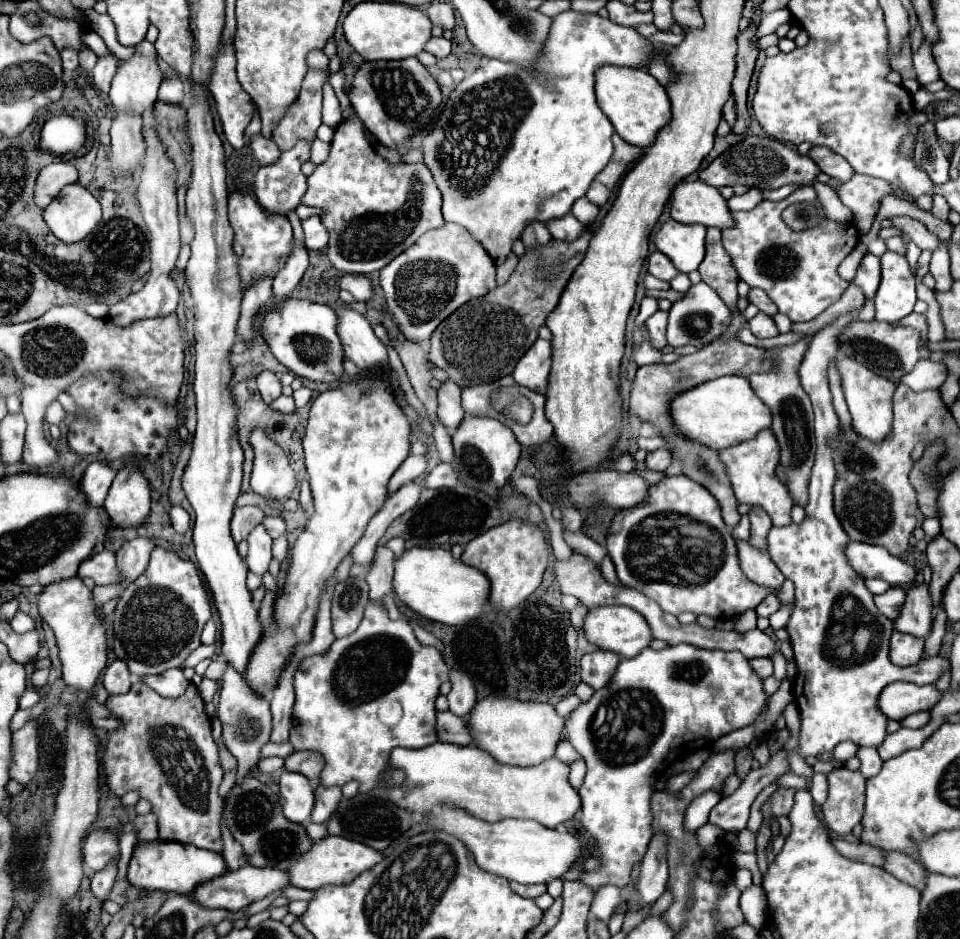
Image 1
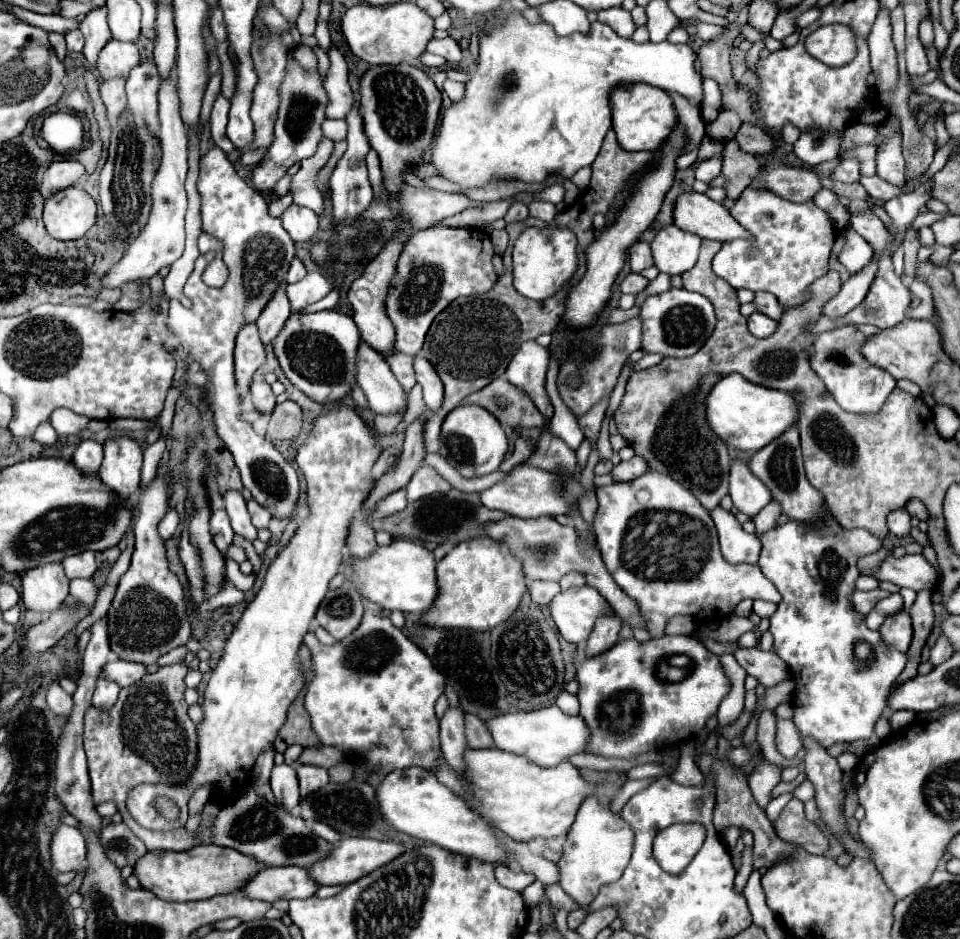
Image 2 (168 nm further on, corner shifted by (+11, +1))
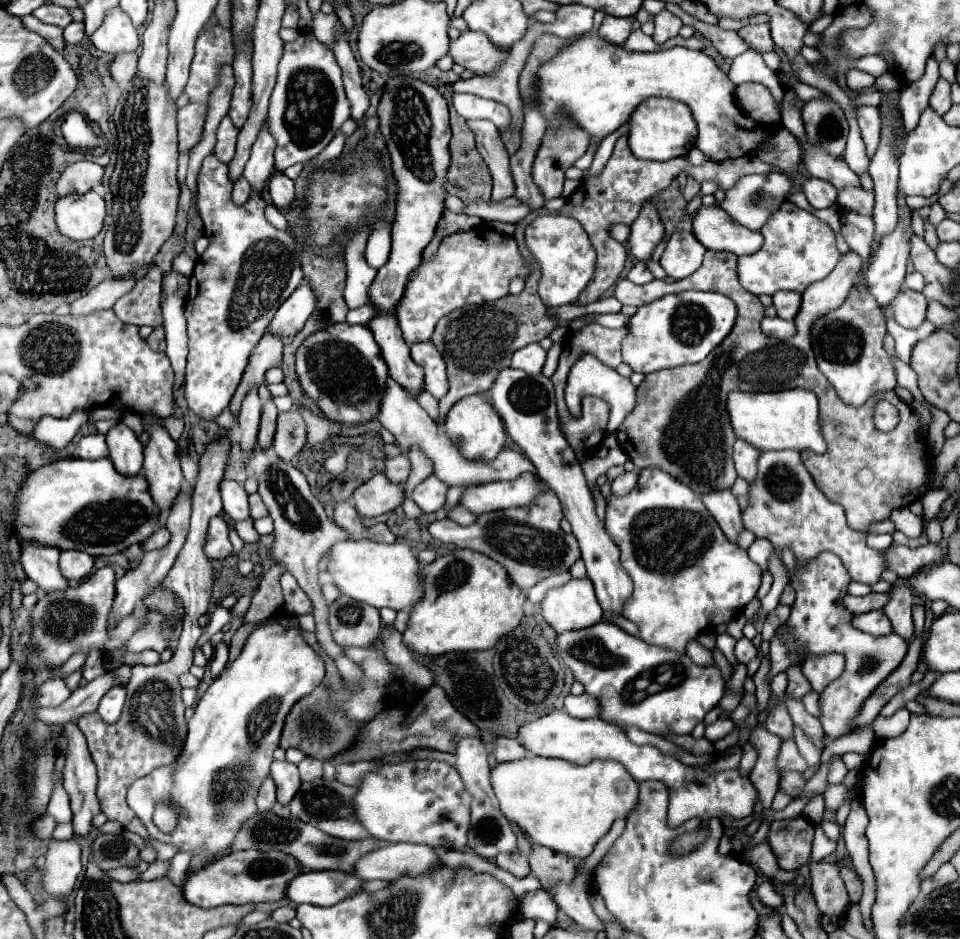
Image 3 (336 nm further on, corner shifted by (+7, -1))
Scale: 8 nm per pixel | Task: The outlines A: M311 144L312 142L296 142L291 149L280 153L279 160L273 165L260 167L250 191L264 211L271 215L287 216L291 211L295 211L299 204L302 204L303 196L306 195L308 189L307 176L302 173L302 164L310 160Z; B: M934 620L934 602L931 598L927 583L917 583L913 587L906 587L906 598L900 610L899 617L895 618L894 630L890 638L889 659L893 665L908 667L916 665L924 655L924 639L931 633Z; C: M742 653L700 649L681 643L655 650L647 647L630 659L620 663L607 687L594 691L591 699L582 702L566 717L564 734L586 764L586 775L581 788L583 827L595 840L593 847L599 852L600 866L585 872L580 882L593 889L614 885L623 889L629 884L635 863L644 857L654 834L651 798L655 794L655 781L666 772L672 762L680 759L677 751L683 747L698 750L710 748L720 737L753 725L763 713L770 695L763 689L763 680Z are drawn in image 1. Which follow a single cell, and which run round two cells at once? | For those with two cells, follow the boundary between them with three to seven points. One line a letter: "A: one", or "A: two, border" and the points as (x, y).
A: one
B: two, border (894, 630), (917, 636), (923, 640)
C: one

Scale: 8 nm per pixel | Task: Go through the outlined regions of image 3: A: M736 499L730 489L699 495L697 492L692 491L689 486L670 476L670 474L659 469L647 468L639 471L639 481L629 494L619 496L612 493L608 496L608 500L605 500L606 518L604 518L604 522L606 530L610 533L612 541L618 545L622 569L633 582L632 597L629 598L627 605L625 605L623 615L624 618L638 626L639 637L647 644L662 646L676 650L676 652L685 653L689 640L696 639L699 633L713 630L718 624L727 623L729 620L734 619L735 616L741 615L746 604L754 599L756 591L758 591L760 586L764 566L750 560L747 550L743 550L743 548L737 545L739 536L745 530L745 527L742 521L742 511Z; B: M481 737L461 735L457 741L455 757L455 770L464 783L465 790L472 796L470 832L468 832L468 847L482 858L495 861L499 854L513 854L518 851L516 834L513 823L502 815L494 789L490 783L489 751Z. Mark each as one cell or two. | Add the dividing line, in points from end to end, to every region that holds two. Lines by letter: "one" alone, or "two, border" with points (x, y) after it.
A: two, border (701, 495), (701, 502), (721, 531), (730, 541), (736, 544)
B: one

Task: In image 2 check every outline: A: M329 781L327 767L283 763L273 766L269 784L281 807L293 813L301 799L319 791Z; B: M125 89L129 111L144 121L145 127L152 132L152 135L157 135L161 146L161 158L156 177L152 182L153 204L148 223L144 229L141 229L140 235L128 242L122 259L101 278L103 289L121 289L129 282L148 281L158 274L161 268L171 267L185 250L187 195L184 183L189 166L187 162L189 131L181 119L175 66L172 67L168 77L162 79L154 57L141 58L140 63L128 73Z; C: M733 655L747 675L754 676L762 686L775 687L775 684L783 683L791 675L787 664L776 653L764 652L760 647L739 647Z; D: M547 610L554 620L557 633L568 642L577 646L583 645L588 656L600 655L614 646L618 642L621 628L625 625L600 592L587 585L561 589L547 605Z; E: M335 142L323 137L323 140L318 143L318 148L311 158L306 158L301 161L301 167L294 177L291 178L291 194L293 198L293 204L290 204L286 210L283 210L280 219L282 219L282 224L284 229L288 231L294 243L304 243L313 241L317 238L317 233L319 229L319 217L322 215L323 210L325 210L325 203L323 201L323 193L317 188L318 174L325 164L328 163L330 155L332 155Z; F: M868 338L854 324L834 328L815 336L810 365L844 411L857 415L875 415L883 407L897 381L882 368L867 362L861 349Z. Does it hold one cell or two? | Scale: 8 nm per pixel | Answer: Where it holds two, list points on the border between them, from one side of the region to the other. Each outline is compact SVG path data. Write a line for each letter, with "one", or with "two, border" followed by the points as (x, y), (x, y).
A: two, border (296, 764), (294, 768), (301, 798)
B: two, border (163, 79), (159, 83), (157, 91), (157, 118), (159, 121), (157, 134)
C: one
D: two, border (613, 612), (601, 614), (595, 620), (584, 645)
E: two, border (293, 203), (310, 207), (319, 216)
F: one

